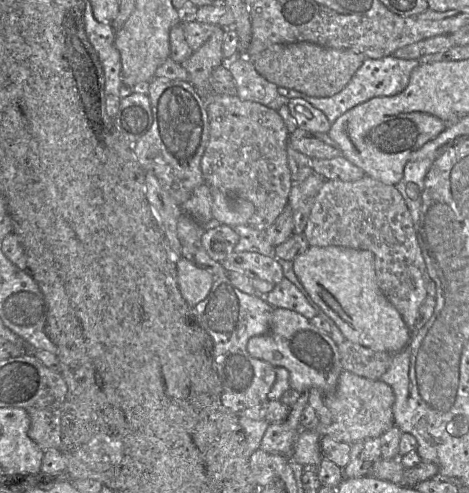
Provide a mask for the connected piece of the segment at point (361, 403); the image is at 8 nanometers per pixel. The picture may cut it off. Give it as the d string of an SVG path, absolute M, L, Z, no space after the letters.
M346 370L339 375L337 388L331 395L324 396L324 402L332 415L332 422L324 425L319 422L315 427L321 436L347 443L352 446L366 439L377 439L393 426L393 389L381 380L369 380Z

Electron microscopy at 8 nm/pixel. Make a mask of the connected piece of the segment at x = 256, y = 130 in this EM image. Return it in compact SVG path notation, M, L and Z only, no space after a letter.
M211 92L204 99L210 124L209 141L201 159L205 183L252 202L255 212L248 226L266 230L288 205L293 184L288 165L287 126L276 110L257 102L242 100L238 95Z

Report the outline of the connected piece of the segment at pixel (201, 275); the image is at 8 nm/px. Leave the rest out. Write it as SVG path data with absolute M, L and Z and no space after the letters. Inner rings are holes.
M184 257L176 261L176 268L181 294L193 308L208 296L213 286L214 276Z

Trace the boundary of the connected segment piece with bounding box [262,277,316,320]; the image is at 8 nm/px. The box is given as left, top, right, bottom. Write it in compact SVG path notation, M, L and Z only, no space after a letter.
M283 277L267 295L262 296L274 308L293 310L308 320L316 316L315 310L307 303L299 289L286 277Z

